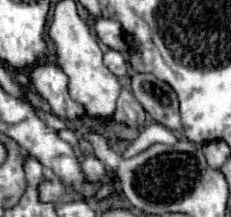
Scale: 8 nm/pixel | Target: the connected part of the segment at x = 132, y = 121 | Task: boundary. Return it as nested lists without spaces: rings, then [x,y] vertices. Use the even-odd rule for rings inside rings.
[[[122,90],[120,98],[118,98],[118,110],[112,116],[112,120],[126,124],[126,126],[142,126],[144,124],[144,108],[140,106],[140,102],[134,98],[134,94],[130,90]]]

